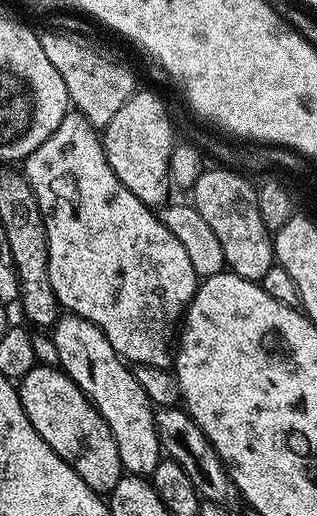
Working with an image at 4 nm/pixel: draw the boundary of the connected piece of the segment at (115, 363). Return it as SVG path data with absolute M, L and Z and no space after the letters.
M73 315L59 316L52 326L56 351L60 354L58 365L78 384L80 391L108 423L112 439L116 439L116 451L120 451L120 463L127 474L149 478L162 460L164 452L157 435L156 409L150 404L144 387L136 383L134 369L123 361L120 354L108 343L104 331L88 319Z

